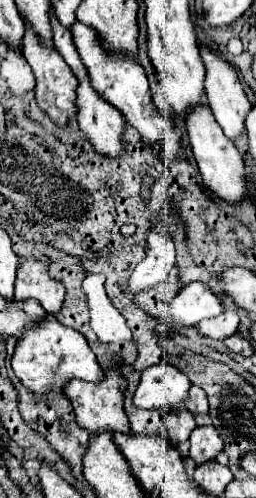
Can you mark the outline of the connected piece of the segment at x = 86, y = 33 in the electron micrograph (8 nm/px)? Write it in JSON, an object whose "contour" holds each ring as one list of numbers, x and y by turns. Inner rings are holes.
{"contour":[[77,23,71,29,71,33,73,33,73,41,75,41,77,53,81,57,81,63,87,69,91,87,99,93,99,97,103,97,107,103,111,103,113,107,117,107,123,113,125,121,139,131,143,143,147,143,149,147,153,147,157,151,163,165,171,165,171,161,177,159,177,151,181,147,181,137,175,133,173,121,169,117,161,115,159,109,155,107,143,67,137,65,135,61,121,59,117,55,107,55,103,51,103,47,99,45,99,37,95,35,95,31,91,27,85,27,83,23]]}

